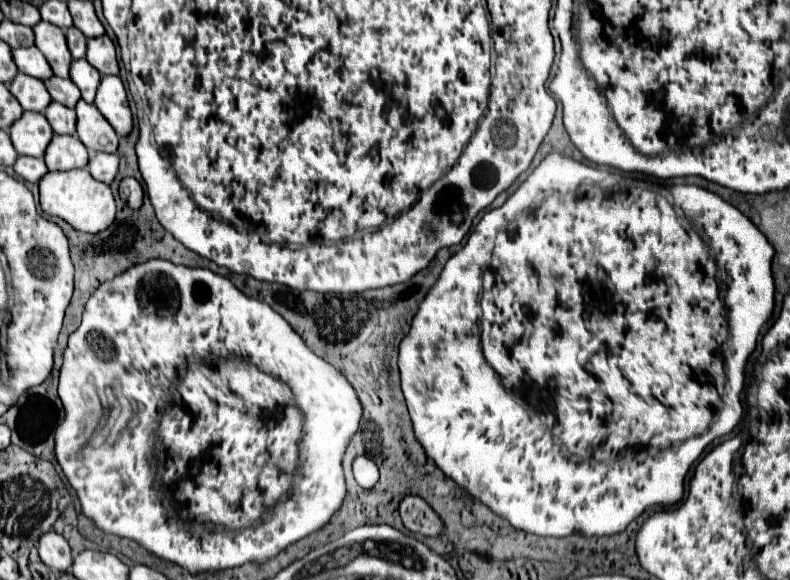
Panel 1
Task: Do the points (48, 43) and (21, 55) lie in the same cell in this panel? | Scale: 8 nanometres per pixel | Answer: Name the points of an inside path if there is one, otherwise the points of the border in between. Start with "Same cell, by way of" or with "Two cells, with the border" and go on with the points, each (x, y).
Two cells, with the border (35, 45), (40, 49), (40, 52), (44, 54), (46, 60), (48, 60), (48, 62), (50, 63), (50, 66), (52, 67), (52, 72), (55, 75)

